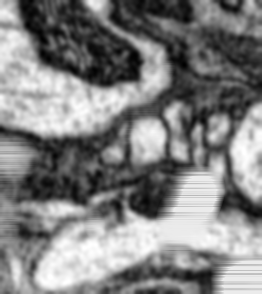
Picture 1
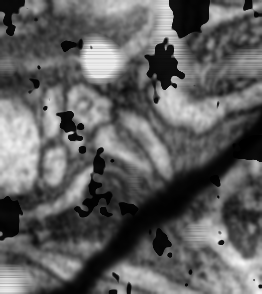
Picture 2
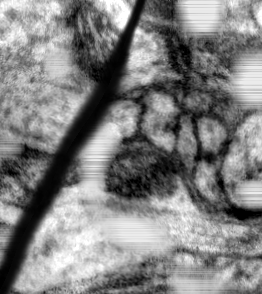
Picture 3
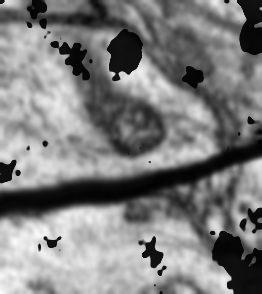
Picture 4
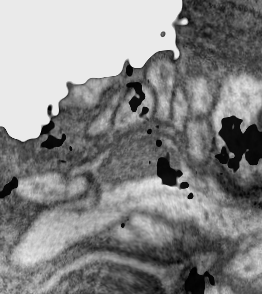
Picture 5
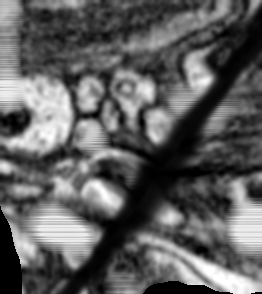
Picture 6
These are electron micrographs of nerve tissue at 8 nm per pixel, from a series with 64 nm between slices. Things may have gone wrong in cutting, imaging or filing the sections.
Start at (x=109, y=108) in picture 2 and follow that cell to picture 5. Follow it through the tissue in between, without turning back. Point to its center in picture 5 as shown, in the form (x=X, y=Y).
(x=162, y=77)

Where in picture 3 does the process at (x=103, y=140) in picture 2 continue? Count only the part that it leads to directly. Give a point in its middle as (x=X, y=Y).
(x=113, y=125)

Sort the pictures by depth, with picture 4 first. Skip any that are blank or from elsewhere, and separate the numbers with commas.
4, 3, 1, 5, 6, 2

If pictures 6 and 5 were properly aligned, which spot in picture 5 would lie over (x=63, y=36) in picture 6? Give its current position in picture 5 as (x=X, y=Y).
(x=217, y=19)

